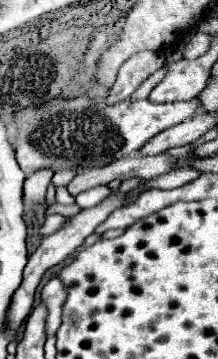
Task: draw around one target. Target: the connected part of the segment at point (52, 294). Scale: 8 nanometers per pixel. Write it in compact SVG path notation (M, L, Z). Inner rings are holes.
M57 277L51 279L42 287L40 299L44 307L48 309L46 315L46 335L56 334L56 329L60 327L60 317L62 317L62 305L64 305L64 285Z

